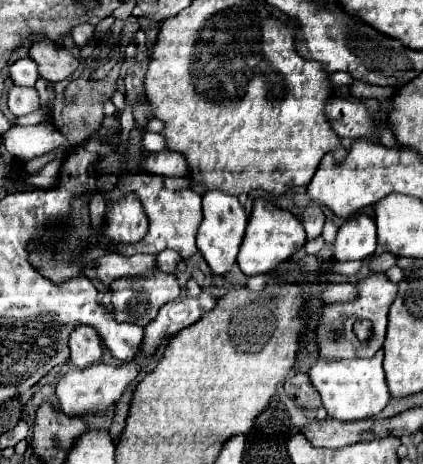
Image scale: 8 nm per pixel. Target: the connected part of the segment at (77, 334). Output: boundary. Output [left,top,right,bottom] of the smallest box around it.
[69,325,101,367]

